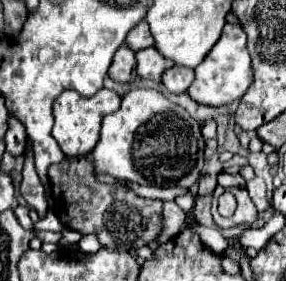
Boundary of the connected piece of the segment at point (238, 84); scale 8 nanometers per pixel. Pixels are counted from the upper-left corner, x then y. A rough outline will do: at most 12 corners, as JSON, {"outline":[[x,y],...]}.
{"outline":[[226,24],[188,94],[226,106],[252,84],[246,32]]}

